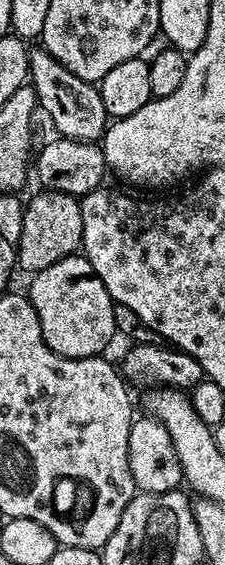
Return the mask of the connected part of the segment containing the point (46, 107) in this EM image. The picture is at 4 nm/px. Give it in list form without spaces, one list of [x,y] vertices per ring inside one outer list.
[[[36,48],[29,53],[29,85],[35,89],[38,109],[47,113],[58,137],[94,143],[102,139],[109,119],[105,112],[105,100],[101,100],[96,83],[73,76],[73,72],[69,72],[69,68],[65,68],[65,64],[58,62],[50,52]]]

